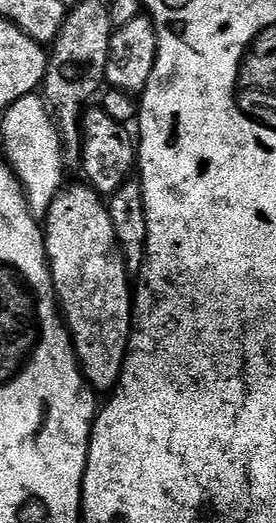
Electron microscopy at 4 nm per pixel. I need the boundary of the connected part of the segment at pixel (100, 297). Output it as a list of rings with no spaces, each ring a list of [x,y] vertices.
[[[80,184],[62,188],[51,203],[43,221],[45,254],[49,256],[53,292],[71,334],[81,372],[94,390],[113,391],[121,380],[121,366],[125,364],[133,332],[135,297],[131,292],[131,274],[125,267],[121,246],[117,244],[109,206],[92,185]]]

